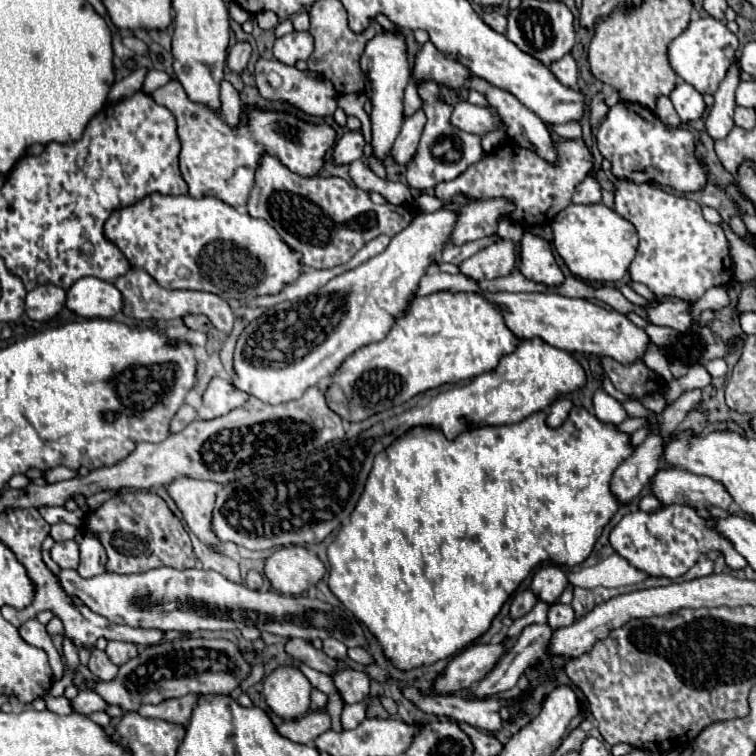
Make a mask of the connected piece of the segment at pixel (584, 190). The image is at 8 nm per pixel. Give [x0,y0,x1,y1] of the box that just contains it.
[573,174,601,202]

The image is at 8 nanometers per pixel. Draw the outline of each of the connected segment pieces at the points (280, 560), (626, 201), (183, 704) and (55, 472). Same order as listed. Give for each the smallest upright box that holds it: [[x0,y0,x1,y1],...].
[[265,546,325,596],[615,180,733,300],[137,694,197,726],[45,466,79,484]]

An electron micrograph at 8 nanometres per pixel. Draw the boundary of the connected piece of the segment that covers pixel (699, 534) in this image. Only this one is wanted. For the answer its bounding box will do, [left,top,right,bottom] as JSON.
[609,506,747,578]

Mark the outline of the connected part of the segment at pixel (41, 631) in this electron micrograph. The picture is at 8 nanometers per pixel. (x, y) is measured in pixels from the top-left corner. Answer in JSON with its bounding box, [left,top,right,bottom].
[19,620,63,682]

